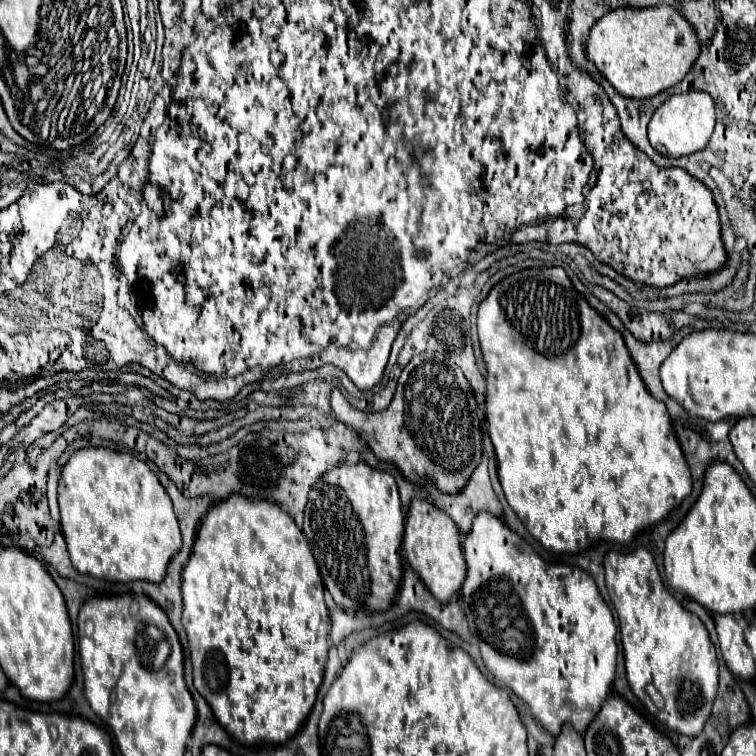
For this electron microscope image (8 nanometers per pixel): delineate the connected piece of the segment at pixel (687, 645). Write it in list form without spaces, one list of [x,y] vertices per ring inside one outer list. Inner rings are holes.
[[[640,547],[640,555],[630,557],[608,553],[604,557],[604,569],[606,587],[618,611],[626,675],[632,691],[670,731],[696,737],[710,717],[718,689],[718,659],[712,641],[708,641],[706,627],[666,591],[648,549]],[[648,683],[652,683],[664,699],[660,709],[646,693]]]

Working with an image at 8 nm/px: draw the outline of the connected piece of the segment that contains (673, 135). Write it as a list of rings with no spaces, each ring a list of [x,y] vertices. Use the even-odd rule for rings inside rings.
[[[688,91],[666,99],[652,115],[648,125],[648,139],[652,147],[664,157],[682,157],[704,149],[714,131],[714,101],[704,91]]]

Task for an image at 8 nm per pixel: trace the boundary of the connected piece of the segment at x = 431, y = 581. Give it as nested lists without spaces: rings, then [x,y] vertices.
[[[414,499],[408,507],[406,527],[404,527],[404,553],[410,567],[418,573],[418,577],[426,583],[430,593],[438,597],[438,601],[448,603],[462,587],[466,565],[462,555],[460,531],[452,517],[440,509],[436,509],[434,501],[430,499]]]

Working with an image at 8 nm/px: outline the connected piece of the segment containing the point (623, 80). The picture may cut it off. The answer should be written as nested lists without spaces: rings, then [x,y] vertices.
[[[654,7],[654,9],[614,9],[612,13],[606,13],[588,35],[588,41],[584,43],[584,53],[590,63],[596,65],[596,69],[608,79],[608,83],[628,99],[646,99],[654,97],[664,89],[670,89],[678,81],[684,79],[684,75],[690,71],[692,63],[698,57],[698,39],[694,35],[694,29],[690,23],[672,7]]]

